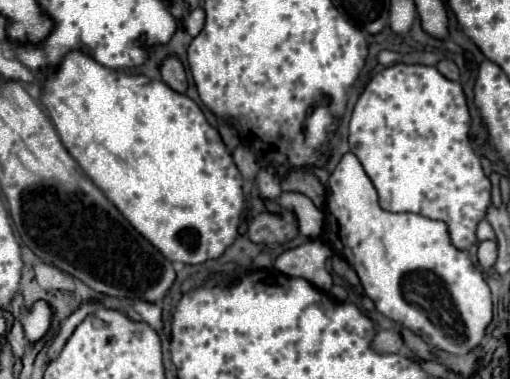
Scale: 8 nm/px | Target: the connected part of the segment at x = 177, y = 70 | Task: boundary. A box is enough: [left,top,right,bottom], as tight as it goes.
[160,56,188,94]

